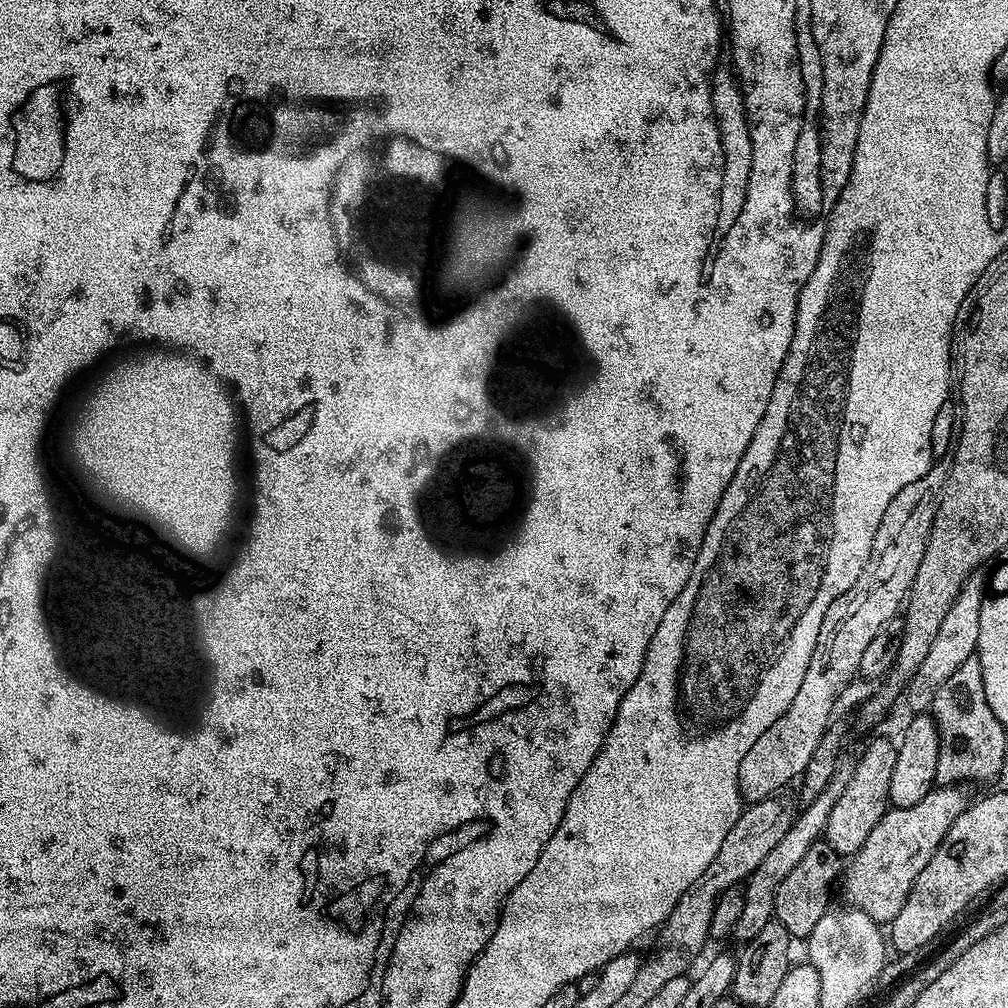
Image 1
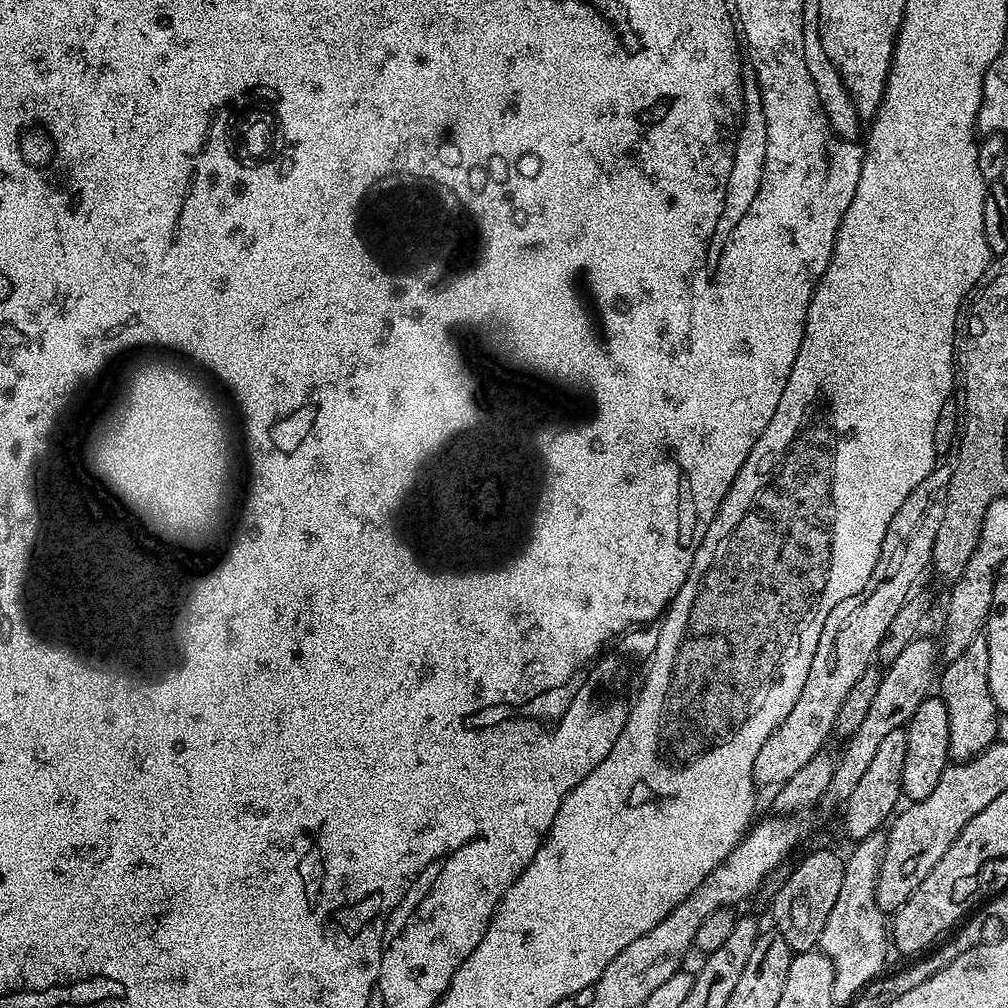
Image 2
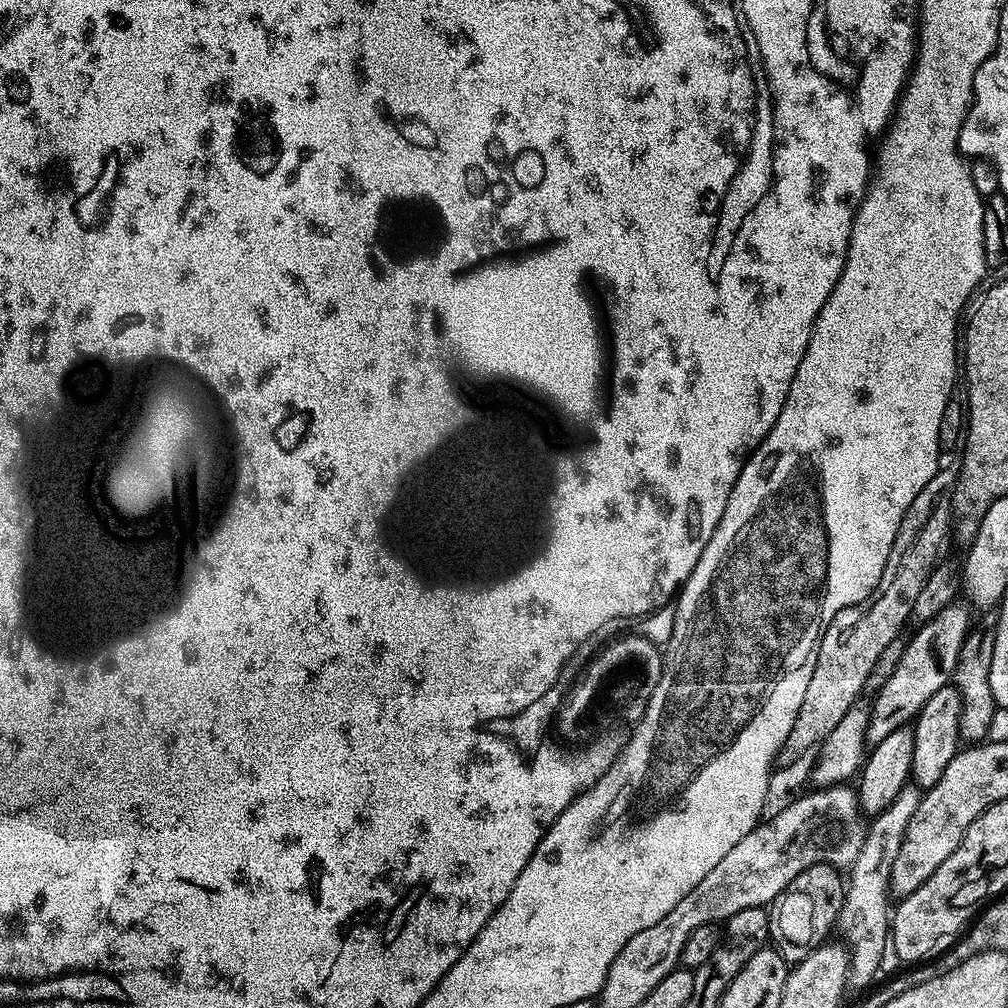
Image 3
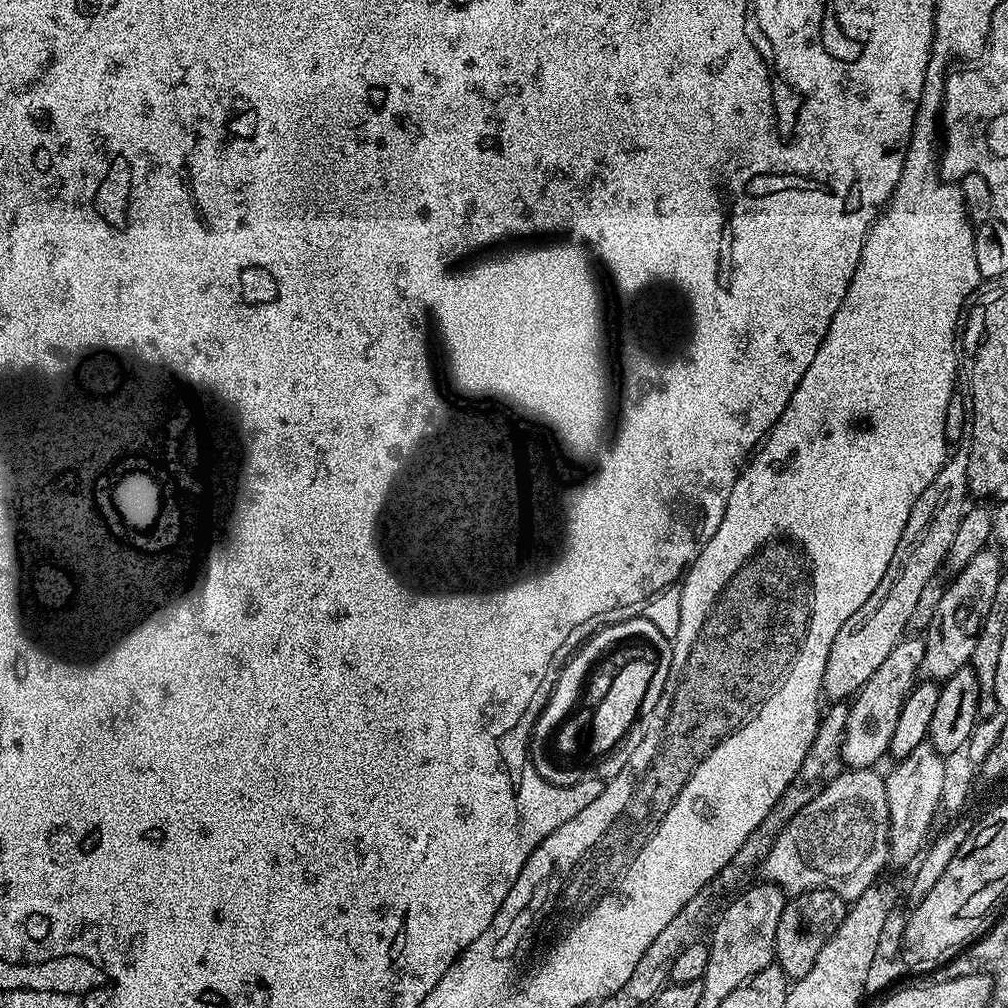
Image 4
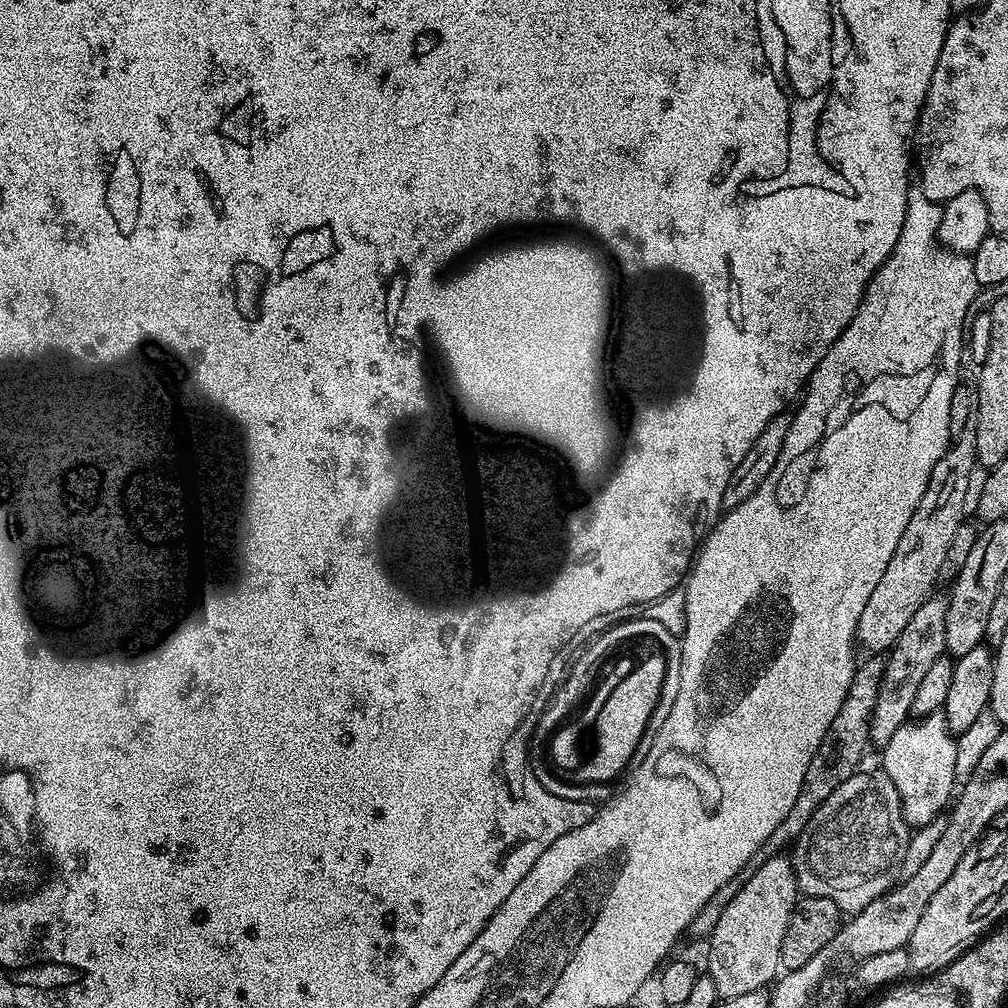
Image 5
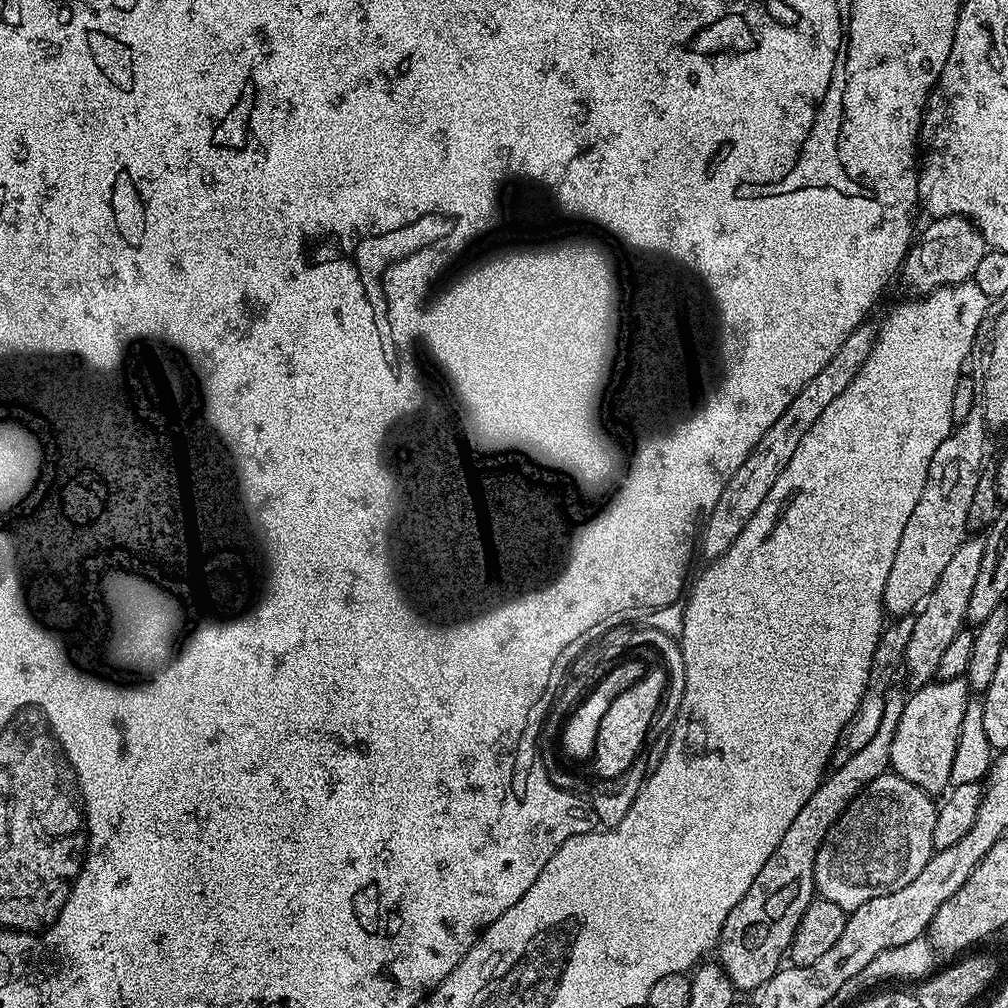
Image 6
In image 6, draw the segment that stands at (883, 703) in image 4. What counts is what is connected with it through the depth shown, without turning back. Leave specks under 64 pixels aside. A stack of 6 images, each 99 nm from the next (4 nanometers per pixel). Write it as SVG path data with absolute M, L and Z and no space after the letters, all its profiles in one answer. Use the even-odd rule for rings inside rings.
M969 535L954 550L950 563L938 574L938 582L932 593L924 599L914 616L914 634L910 634L910 646L906 646L906 654L902 665L908 671L909 689L915 690L933 683L937 679L938 661L942 658L946 646L965 627L968 620L970 594L974 594L974 582L978 578L978 569L982 567L984 553L984 536Z

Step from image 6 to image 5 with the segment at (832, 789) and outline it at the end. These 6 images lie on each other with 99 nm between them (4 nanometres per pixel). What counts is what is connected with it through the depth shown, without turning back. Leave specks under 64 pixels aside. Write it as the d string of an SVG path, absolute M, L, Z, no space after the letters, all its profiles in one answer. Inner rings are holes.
M777 854L769 860L760 860L747 876L748 881L745 879L734 898L730 898L706 940L706 974L714 982L720 1000L738 998L738 994L750 994L759 988L767 989L777 979L782 968L782 938L786 938L790 914L796 909L796 875L787 855Z

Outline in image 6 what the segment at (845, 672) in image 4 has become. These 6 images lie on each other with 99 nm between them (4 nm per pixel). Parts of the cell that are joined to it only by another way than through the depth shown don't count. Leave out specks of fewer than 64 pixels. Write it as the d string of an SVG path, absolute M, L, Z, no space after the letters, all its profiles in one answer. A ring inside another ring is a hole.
M977 406L970 410L970 414L966 414L966 418L959 421L953 427L952 433L942 442L942 446L938 446L938 450L934 450L934 458L930 458L930 470L926 474L926 486L922 486L922 498L918 498L918 506L914 506L914 514L910 514L910 522L906 522L906 530L902 530L902 539L898 541L898 554L894 554L894 566L890 566L890 578L886 578L886 586L884 587L883 606L885 613L889 617L899 618L912 613L919 609L924 603L924 599L928 597L934 590L934 586L938 582L938 574L942 574L942 570L950 563L950 558L954 555L954 550L958 550L958 546L966 539L968 528L966 526L966 514L969 513L970 502L973 501L974 488L978 485L978 478L982 468L985 467L984 461L984 443L988 440L990 429L984 422L984 409Z

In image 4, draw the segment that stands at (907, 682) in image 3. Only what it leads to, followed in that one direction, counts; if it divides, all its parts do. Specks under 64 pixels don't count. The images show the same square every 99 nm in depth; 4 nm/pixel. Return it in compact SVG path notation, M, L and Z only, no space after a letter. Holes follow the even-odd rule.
M995 547L982 549L961 572L955 573L956 580L947 585L942 600L934 612L932 625L923 637L924 657L921 673L937 682L949 680L958 670L969 667L974 654L974 642L984 625L986 614L990 614L990 602L994 602L994 590L998 590L998 578L1002 571L1002 557Z

